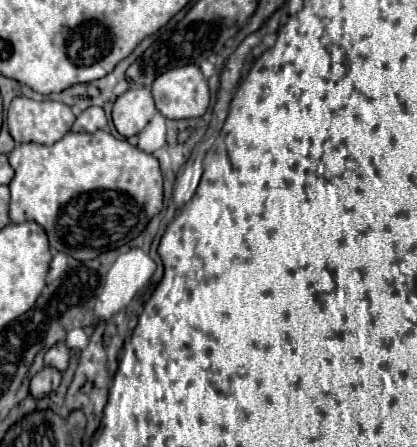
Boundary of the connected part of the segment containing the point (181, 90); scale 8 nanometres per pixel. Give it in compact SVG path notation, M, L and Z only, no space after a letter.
M198 65L168 69L152 83L152 95L158 111L168 119L202 117L210 103L208 79Z

